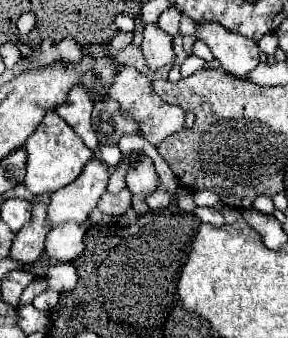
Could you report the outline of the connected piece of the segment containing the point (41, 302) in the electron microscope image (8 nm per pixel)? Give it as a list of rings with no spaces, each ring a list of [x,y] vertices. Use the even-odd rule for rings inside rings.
[[[46,290],[44,294],[40,294],[32,300],[32,306],[36,306],[38,310],[50,310],[50,308],[56,306],[56,302],[58,302],[58,292]]]

